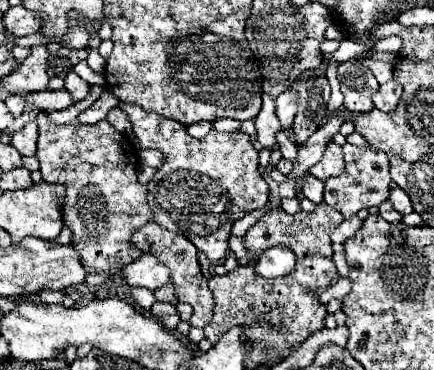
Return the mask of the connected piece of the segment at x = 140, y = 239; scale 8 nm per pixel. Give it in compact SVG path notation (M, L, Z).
M154 221L144 225L144 227L140 227L136 233L132 233L130 243L136 249L140 249L142 253L150 253L150 255L158 257L158 261L164 261L164 265L168 265L168 269L170 269L170 283L174 285L174 295L176 295L178 303L188 303L194 309L190 325L204 329L210 323L210 319L212 319L214 299L212 299L212 291L208 289L206 277L202 275L200 265L198 265L198 249L184 235L170 233L170 231L166 231L164 227L160 227Z

